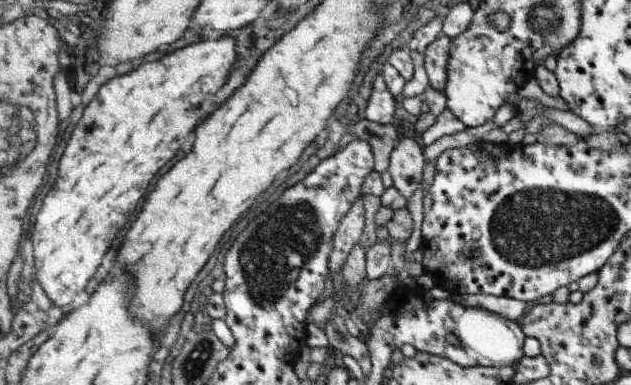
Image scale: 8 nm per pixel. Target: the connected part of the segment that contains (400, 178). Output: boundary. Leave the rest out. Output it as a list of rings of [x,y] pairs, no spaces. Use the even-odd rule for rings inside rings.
[[[410,137],[396,142],[391,153],[389,173],[394,185],[406,197],[412,197],[414,189],[424,181],[424,150],[422,145]]]

